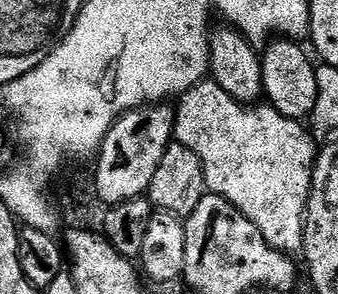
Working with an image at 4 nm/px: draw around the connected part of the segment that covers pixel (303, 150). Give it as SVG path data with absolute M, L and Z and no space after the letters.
M211 79L200 81L198 85L191 87L187 92L181 94L179 100L176 102L175 120L173 122L175 141L176 144L187 147L197 156L201 164L201 170L205 176L205 188L212 196L227 199L227 203L231 203L247 220L255 223L255 227L261 232L263 239L271 247L275 247L280 253L293 255L301 249L301 227L305 219L305 205L309 202L309 184L313 181L315 145L313 149L313 137L304 129L304 124L301 121L293 121L290 117L284 117L282 113L275 111L272 107L264 107L265 109L257 108L261 107L254 107L252 104L231 99L231 95L227 95L227 91L223 91L223 87L219 87L219 83L215 83Z

